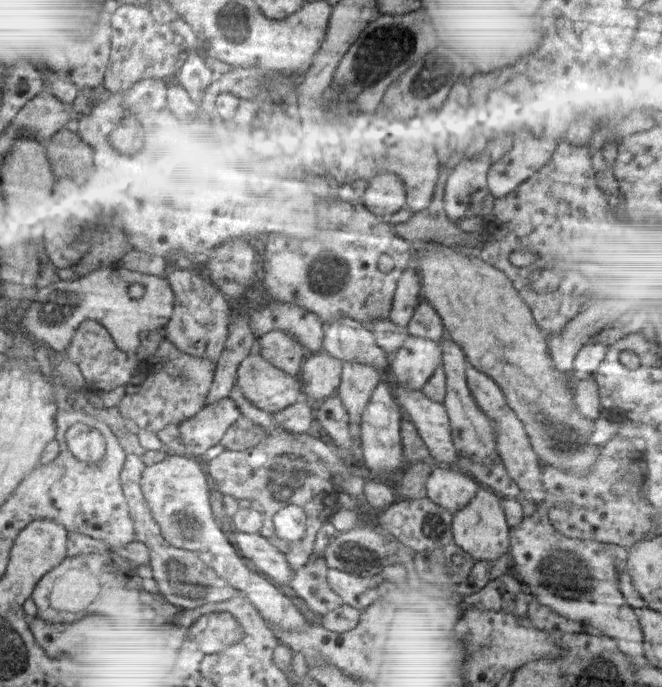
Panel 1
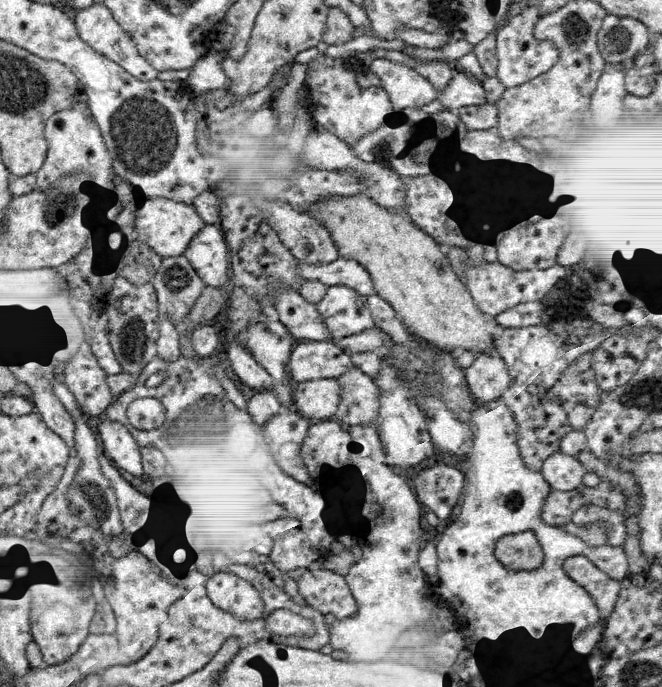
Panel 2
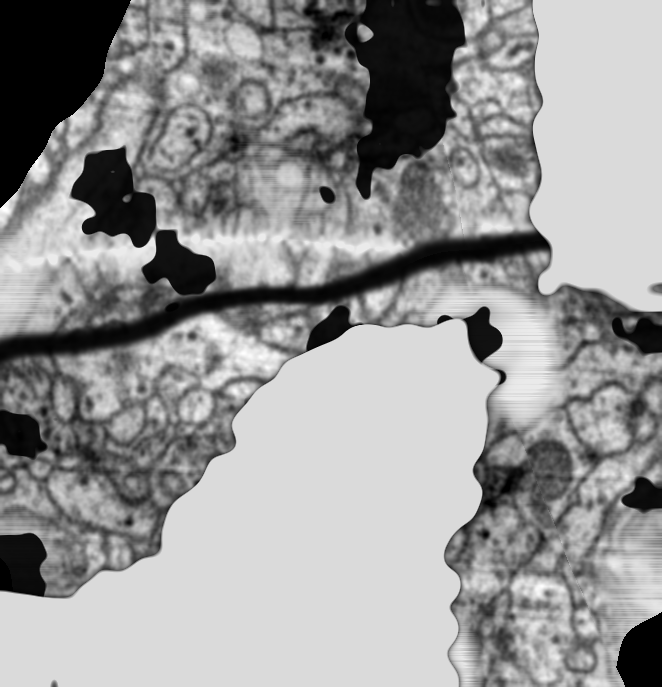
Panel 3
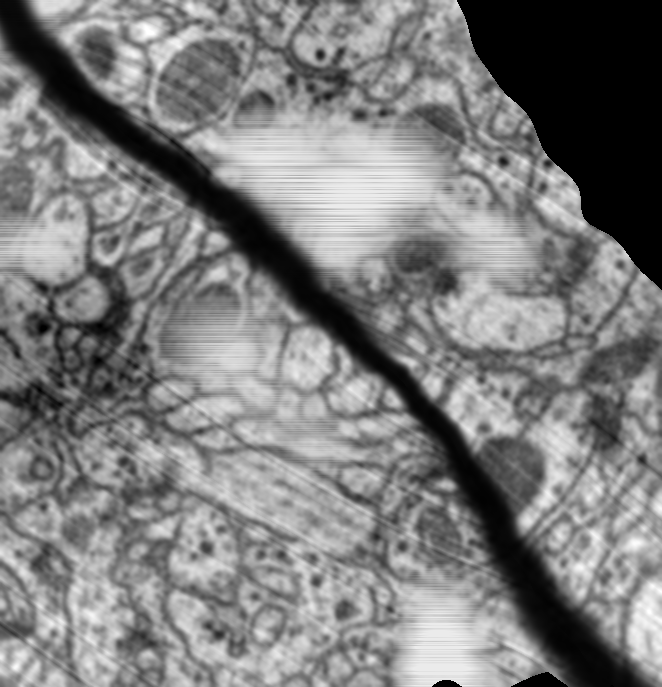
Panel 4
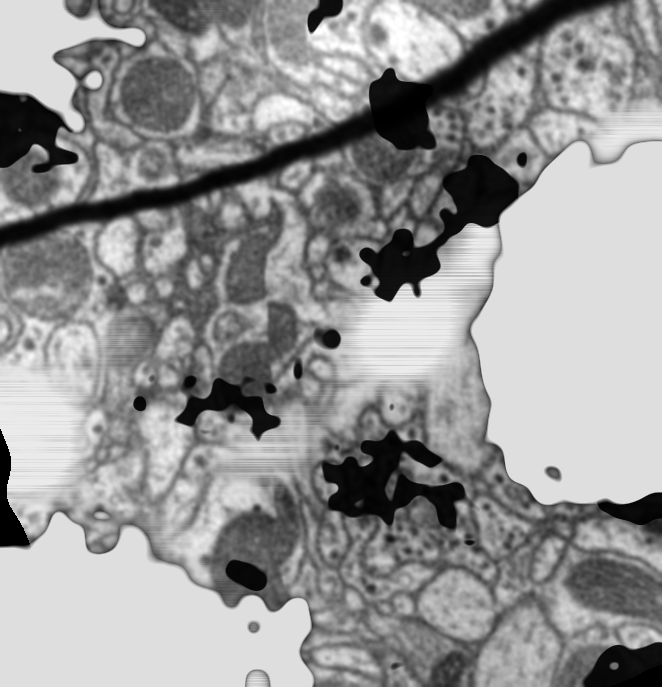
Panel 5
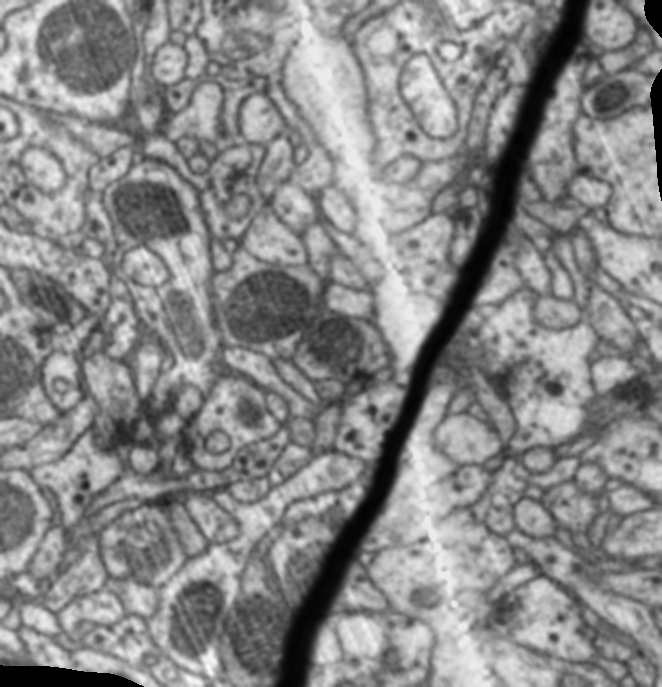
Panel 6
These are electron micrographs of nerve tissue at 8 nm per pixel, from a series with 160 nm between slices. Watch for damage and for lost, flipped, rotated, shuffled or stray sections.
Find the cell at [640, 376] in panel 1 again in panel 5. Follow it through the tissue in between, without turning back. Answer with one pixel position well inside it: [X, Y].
[558, 133]

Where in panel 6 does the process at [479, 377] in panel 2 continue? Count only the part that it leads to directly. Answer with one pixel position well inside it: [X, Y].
[259, 123]

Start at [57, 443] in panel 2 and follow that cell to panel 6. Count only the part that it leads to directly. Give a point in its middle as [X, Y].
[138, 545]

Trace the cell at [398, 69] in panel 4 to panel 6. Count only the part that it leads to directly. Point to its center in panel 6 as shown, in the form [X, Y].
[6, 432]

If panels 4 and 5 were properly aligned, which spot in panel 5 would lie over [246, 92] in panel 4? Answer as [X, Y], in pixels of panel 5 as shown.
[144, 140]

